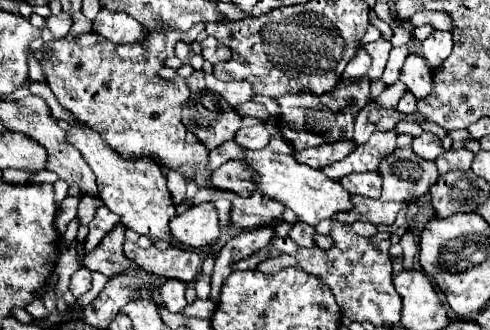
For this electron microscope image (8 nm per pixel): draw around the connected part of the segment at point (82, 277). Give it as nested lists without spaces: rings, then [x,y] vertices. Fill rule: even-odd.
[[[79,268],[73,276],[71,276],[71,284],[69,284],[69,290],[75,298],[81,298],[87,290],[91,288],[91,274],[87,268]]]

